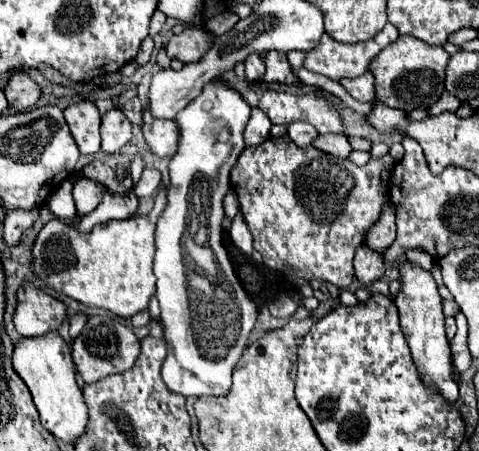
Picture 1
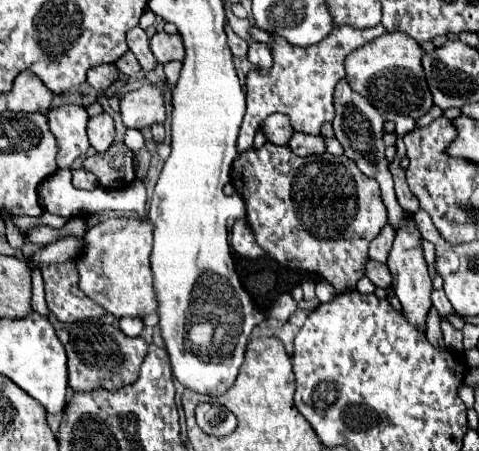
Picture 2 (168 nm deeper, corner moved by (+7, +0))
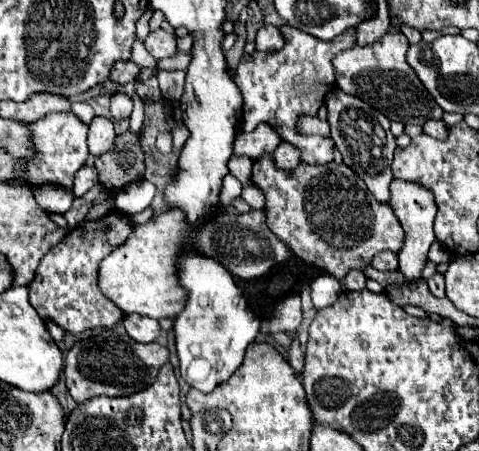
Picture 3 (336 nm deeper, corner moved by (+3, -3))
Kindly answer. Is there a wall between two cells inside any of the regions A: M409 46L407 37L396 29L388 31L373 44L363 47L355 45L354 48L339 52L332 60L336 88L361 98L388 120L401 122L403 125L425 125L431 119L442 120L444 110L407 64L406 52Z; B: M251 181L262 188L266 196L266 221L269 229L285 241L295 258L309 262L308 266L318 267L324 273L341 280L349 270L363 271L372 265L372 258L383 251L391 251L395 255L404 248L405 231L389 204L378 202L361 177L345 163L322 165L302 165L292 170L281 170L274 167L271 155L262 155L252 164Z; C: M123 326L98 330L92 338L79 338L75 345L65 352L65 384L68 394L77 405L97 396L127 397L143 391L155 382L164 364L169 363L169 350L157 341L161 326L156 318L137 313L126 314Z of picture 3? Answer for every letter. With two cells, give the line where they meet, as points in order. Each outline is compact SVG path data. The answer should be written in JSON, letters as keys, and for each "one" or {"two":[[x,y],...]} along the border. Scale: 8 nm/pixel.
{"A":"one","B":"one","C":{"two":[[126,330],[136,341],[155,342]]}}

